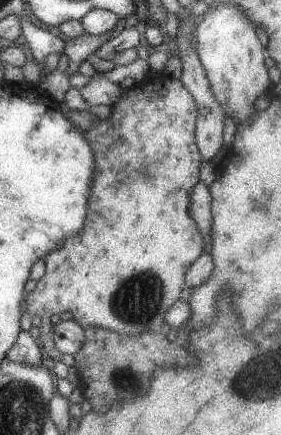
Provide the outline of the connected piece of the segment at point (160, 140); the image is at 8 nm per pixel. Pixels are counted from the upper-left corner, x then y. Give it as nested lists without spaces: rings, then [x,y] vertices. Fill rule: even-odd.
[[[159,75],[153,77],[151,81],[143,79],[133,84],[131,89],[121,91],[119,98],[110,107],[109,115],[105,119],[97,118],[88,130],[82,132],[83,139],[93,149],[93,157],[95,157],[93,189],[91,189],[91,195],[87,199],[87,219],[85,219],[83,231],[67,237],[63,247],[57,253],[53,251],[45,257],[45,273],[36,281],[34,289],[24,295],[24,300],[30,318],[51,318],[52,315],[60,315],[63,311],[67,311],[67,313],[71,313],[73,320],[81,328],[94,326],[115,331],[117,334],[138,335],[143,331],[157,331],[159,329],[159,325],[163,323],[163,315],[165,315],[167,307],[173,305],[175,299],[179,299],[179,293],[183,289],[185,269],[188,269],[189,265],[203,254],[202,237],[197,231],[195,221],[187,213],[191,191],[199,181],[199,169],[203,158],[197,150],[194,139],[196,105],[193,97],[190,97],[181,84],[180,79],[171,79],[168,76],[159,77]]]

